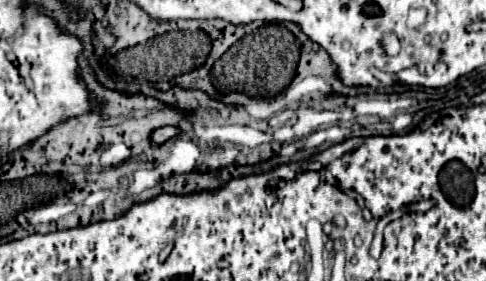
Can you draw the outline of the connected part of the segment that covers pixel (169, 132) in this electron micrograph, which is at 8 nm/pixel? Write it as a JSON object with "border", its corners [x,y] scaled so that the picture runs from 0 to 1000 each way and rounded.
{"border":[[[337,448],[337,456],[329,456],[329,463],[321,463],[321,470],[313,477],[313,498],[325,505],[325,512],[333,512],[333,505],[350,498],[354,484],[362,484],[362,477],[366,477],[366,456],[358,456],[358,448]]]}

